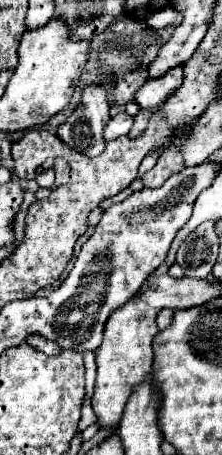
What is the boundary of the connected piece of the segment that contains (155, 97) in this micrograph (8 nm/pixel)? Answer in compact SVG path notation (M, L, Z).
M173 67L165 75L157 77L157 79L149 79L145 85L141 85L141 89L137 91L137 97L133 97L133 99L139 107L157 109L177 89L177 85L181 85L181 81L183 81L183 69Z

